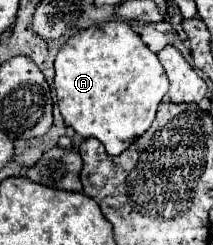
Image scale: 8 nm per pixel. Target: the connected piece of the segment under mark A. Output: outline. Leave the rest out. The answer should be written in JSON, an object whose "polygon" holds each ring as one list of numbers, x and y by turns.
{"polygon":[[110,20,100,26,90,26,70,36,58,50,54,66,54,86,58,92,60,114,64,116,66,126,74,128,82,138,98,138,110,156,122,154,150,128,156,108,168,92,168,78,158,56,140,40,130,24,122,20]]}

